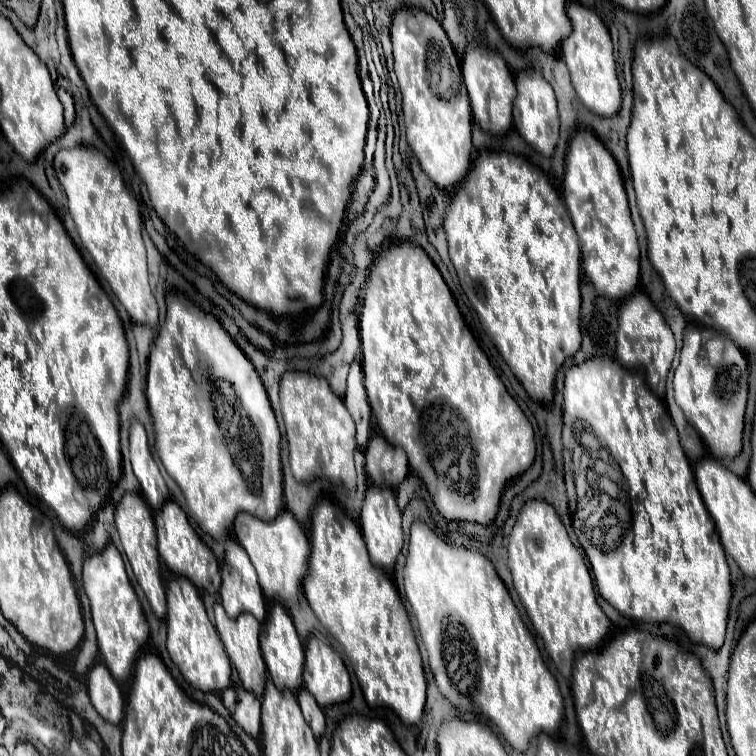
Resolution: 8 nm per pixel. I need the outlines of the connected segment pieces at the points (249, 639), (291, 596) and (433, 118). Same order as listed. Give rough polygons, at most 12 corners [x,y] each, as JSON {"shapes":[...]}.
{"shapes":[[[214,604],[216,630],[248,692],[262,696],[266,664],[260,652],[260,622],[254,628],[226,616]],[[290,512],[236,516],[268,600],[296,604],[310,542]],[[422,10],[390,28],[406,138],[438,188],[470,170],[458,56]]]}

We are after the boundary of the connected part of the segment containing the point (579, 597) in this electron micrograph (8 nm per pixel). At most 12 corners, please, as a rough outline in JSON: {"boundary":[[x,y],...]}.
{"boundary":[[544,500],[520,510],[508,566],[564,678],[610,620]]}

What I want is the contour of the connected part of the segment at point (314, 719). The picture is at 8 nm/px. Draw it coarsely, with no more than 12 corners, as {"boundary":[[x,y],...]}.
{"boundary":[[306,690],[296,698],[314,736],[326,728],[322,708]]}

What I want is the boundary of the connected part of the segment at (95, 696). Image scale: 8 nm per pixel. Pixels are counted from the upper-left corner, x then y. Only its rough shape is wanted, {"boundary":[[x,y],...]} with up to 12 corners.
{"boundary":[[104,664],[88,674],[94,710],[120,724],[124,698]]}

